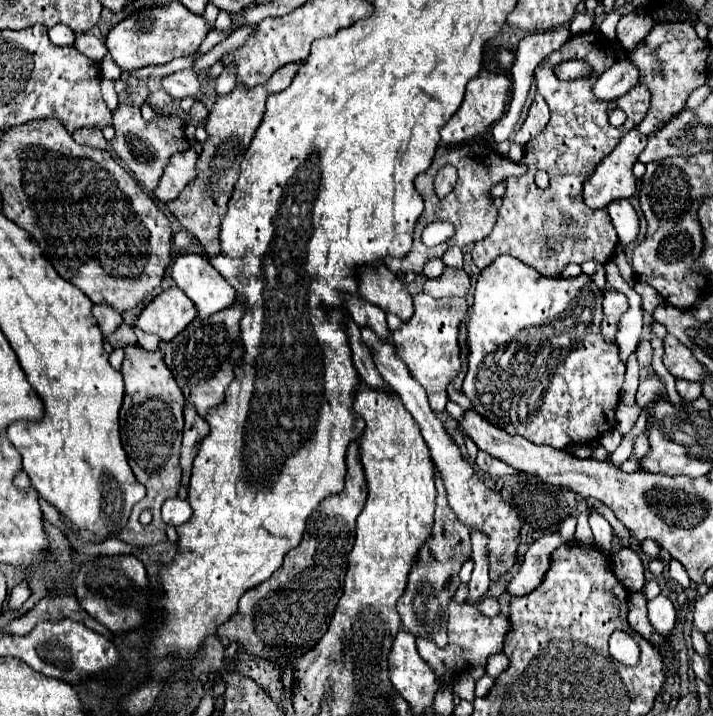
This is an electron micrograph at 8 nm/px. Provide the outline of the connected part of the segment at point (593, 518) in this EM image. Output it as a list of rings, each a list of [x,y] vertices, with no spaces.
[[[593,513],[589,516],[589,525],[594,532],[594,540],[596,540],[596,548],[608,558],[610,550],[612,550],[612,526],[610,522],[599,513]]]

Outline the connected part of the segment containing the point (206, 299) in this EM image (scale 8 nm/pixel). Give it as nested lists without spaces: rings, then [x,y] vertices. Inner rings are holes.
[[[182,250],[172,264],[172,278],[178,288],[196,304],[198,316],[212,316],[234,304],[234,288],[198,252]]]

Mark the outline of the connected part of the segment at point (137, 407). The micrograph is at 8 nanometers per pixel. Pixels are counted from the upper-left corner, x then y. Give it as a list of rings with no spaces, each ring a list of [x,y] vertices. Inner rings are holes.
[[[132,344],[132,346],[126,346],[124,348],[126,356],[124,356],[124,362],[122,362],[122,376],[124,376],[124,384],[126,384],[126,394],[124,394],[124,402],[122,402],[122,408],[120,408],[120,436],[122,436],[122,448],[128,456],[128,464],[136,476],[136,480],[140,484],[146,486],[146,498],[140,500],[134,508],[132,508],[132,514],[130,514],[130,520],[128,524],[116,534],[116,538],[120,538],[122,542],[130,544],[130,546],[150,546],[150,544],[158,544],[158,542],[164,542],[166,540],[166,524],[162,522],[160,518],[160,506],[166,498],[170,496],[176,496],[178,488],[180,488],[180,466],[178,466],[178,456],[180,456],[180,442],[182,442],[182,428],[184,428],[184,394],[182,390],[178,388],[172,372],[166,368],[164,360],[162,360],[162,352],[156,350],[156,352],[148,352],[144,348],[140,348],[138,344]],[[168,466],[170,470],[170,496],[162,496],[162,482],[158,480],[160,472]],[[152,506],[152,512],[154,512],[154,520],[150,526],[142,526],[138,516],[144,508],[150,508]]]

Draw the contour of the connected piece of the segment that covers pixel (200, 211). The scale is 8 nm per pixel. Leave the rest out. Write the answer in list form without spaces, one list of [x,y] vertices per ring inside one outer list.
[[[288,64],[276,70],[266,84],[256,86],[256,88],[236,86],[230,94],[218,96],[218,100],[214,102],[210,110],[210,116],[204,126],[208,132],[208,138],[206,142],[202,142],[202,156],[198,154],[198,176],[190,184],[186,184],[186,188],[180,192],[176,200],[166,204],[170,214],[182,224],[182,228],[186,228],[188,234],[192,234],[208,250],[210,256],[216,256],[220,252],[220,240],[218,240],[220,220],[226,214],[226,204],[238,180],[244,150],[248,148],[258,124],[262,122],[266,98],[270,94],[282,92],[284,88],[288,88],[298,68],[300,64]]]

